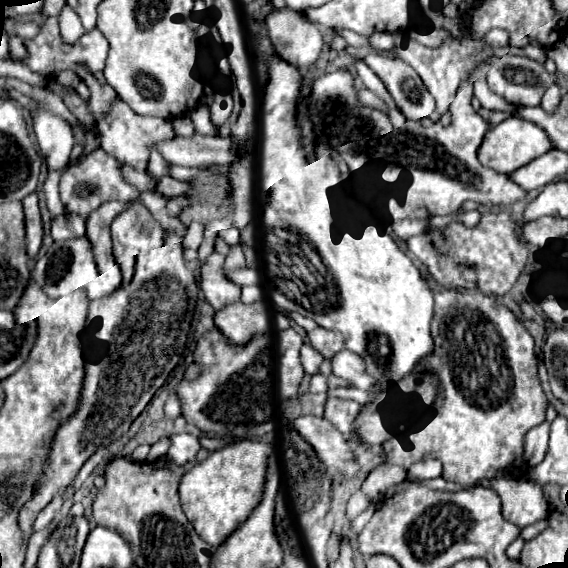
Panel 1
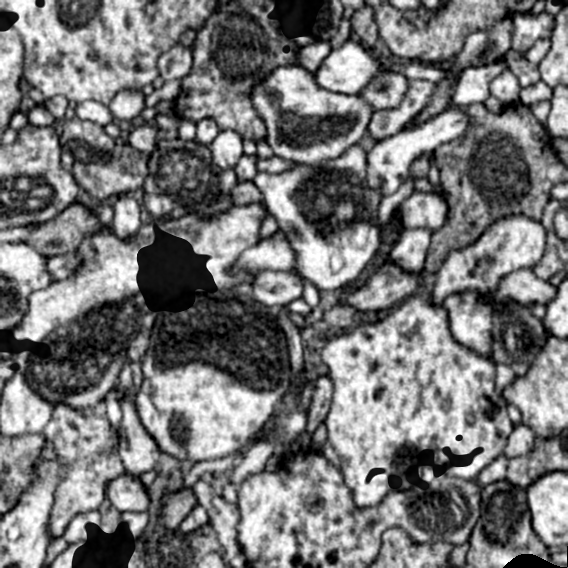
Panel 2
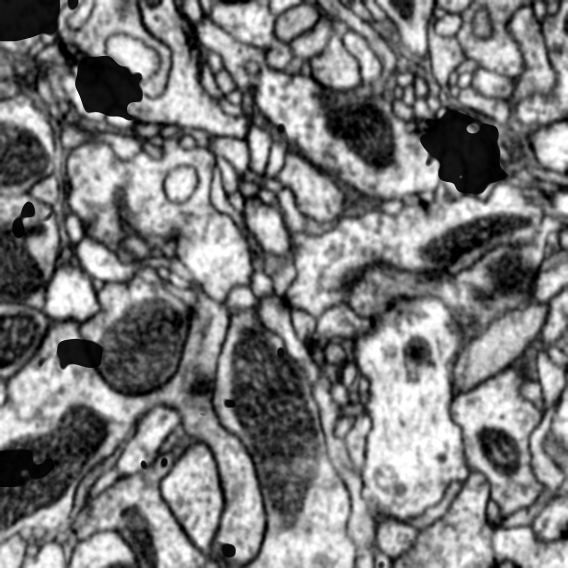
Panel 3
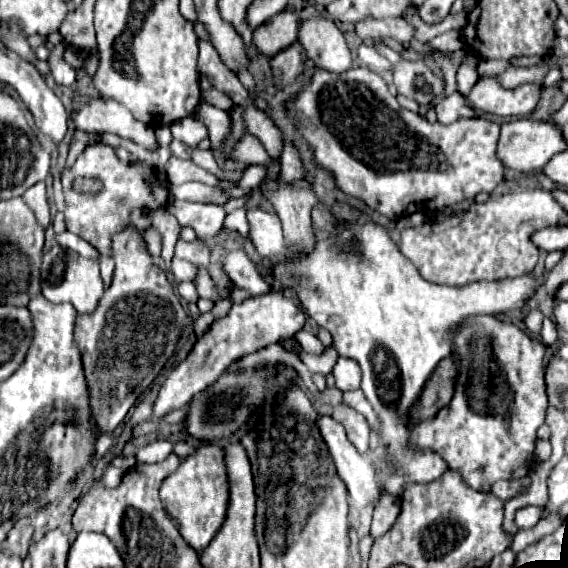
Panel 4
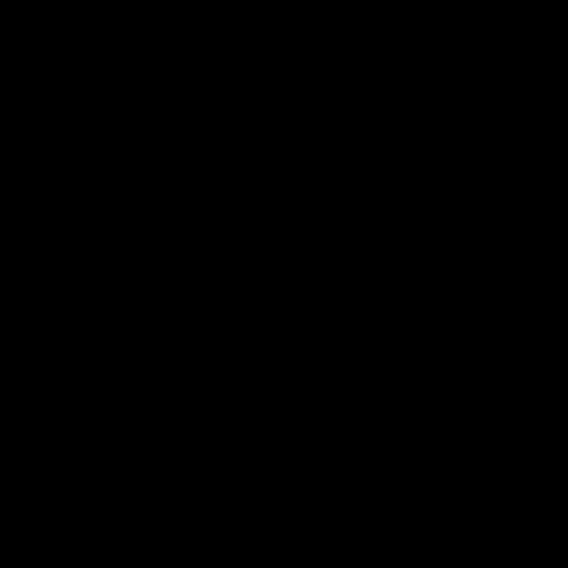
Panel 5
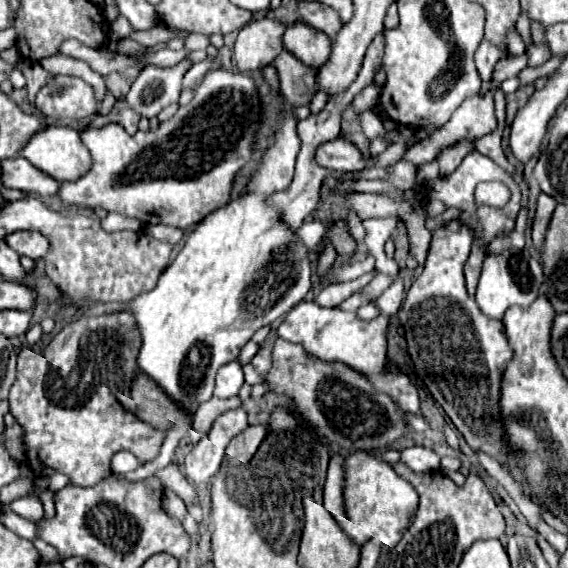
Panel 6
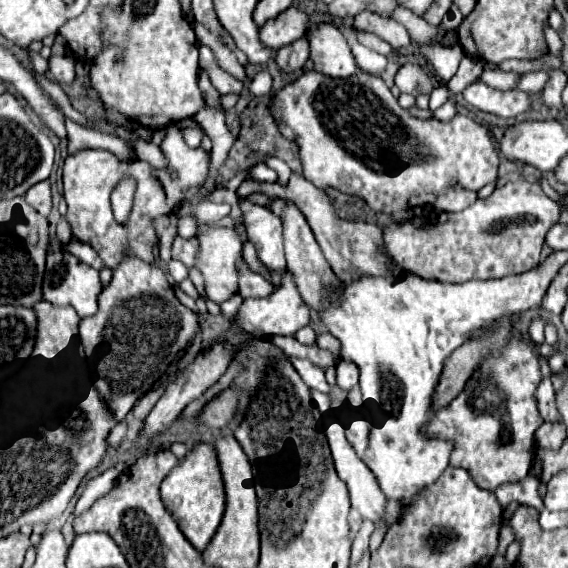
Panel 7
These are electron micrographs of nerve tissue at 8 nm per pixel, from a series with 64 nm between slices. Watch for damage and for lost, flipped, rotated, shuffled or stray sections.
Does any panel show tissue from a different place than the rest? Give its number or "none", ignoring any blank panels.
2

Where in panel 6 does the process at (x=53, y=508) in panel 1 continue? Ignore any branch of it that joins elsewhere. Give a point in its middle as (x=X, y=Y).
(x=558, y=543)

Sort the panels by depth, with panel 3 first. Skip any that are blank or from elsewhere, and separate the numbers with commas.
3, 7, 4, 6, 1

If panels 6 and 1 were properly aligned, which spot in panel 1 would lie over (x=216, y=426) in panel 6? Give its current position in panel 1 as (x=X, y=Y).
(x=356, y=416)

